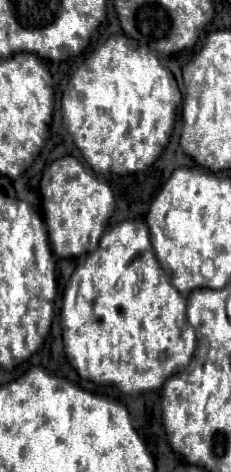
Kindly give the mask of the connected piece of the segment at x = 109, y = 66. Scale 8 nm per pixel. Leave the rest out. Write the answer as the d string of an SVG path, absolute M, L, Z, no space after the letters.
M111 36L99 46L71 76L62 98L62 118L85 162L97 174L133 174L149 168L167 146L175 112L181 104L181 92L171 70L163 66L148 46L137 44L129 36Z

